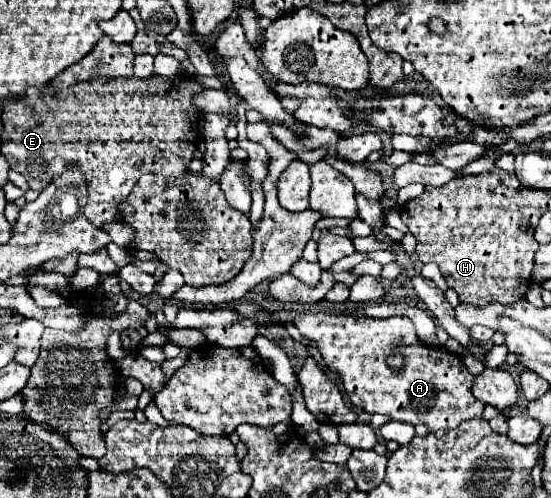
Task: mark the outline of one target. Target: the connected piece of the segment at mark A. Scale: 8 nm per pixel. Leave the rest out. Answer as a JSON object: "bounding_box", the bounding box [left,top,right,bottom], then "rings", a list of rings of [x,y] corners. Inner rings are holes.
{"bounding_box":[295,312,485,430],"rings":[[[309,312],[295,318],[295,326],[303,338],[311,340],[323,358],[323,364],[343,380],[343,388],[353,406],[369,412],[383,414],[391,420],[399,420],[411,426],[427,426],[429,430],[457,428],[461,422],[471,418],[481,418],[485,406],[475,400],[471,386],[475,376],[463,366],[461,356],[451,354],[441,346],[427,346],[419,340],[413,322],[407,316],[391,318],[371,318],[371,316],[353,316],[353,314],[327,314],[327,312]],[[395,354],[401,354],[405,364],[395,372],[387,360]]]}

